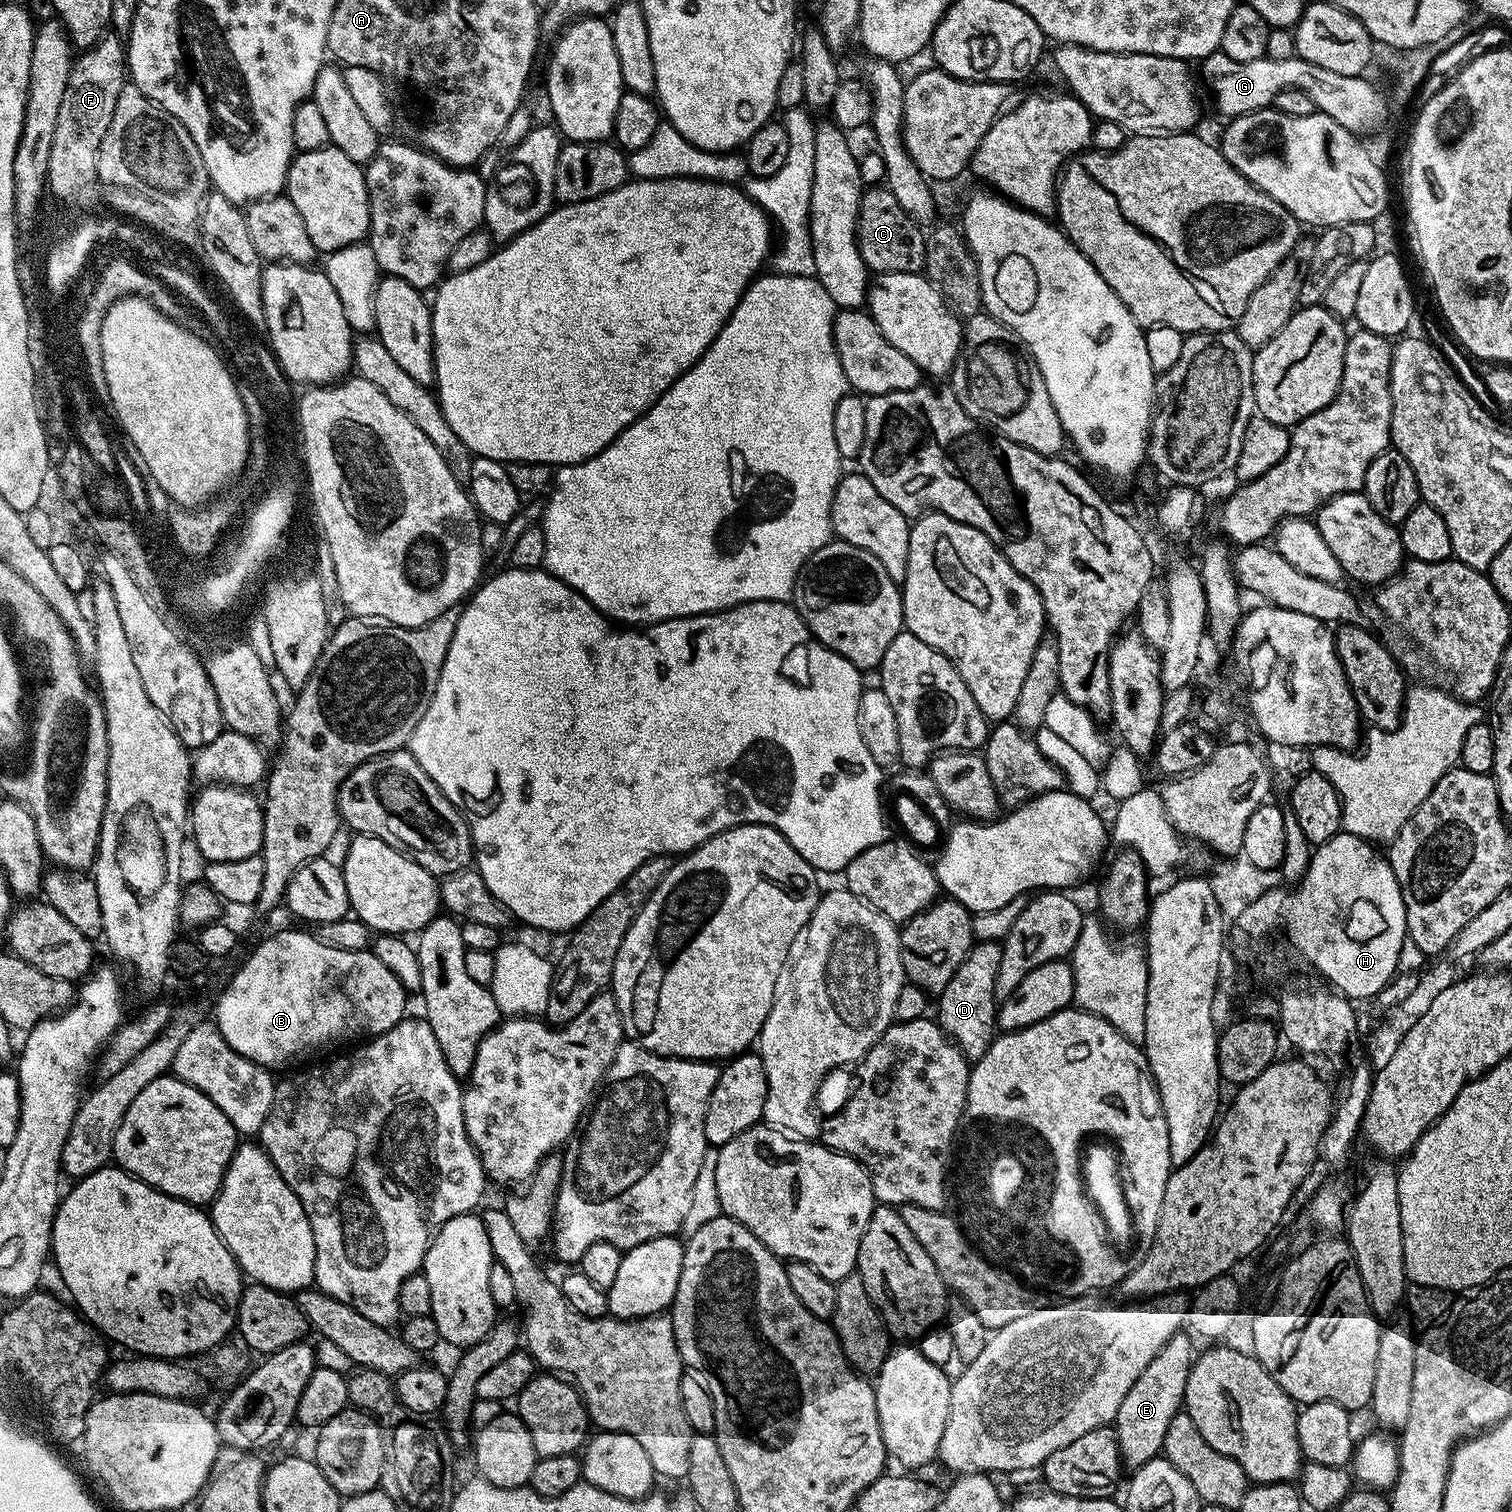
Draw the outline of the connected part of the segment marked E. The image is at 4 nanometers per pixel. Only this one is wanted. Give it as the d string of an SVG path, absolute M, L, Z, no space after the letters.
M1187 1331L1175 1332L1122 1400L1112 1427L1118 1438L1121 1463L1127 1471L1136 1471L1163 1451L1167 1427L1183 1407L1186 1378L1196 1357L1193 1342Z

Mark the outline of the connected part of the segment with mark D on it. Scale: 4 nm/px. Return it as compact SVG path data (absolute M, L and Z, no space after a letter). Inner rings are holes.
M981 940L973 943L966 954L962 966L950 978L950 986L942 990L938 997L940 1029L948 1035L953 1044L960 1047L960 1052L970 1062L978 1061L986 1050L990 1050L997 1035L996 1010L998 1001L994 994L994 982L998 978L998 966L1002 966L1002 947L995 940Z

